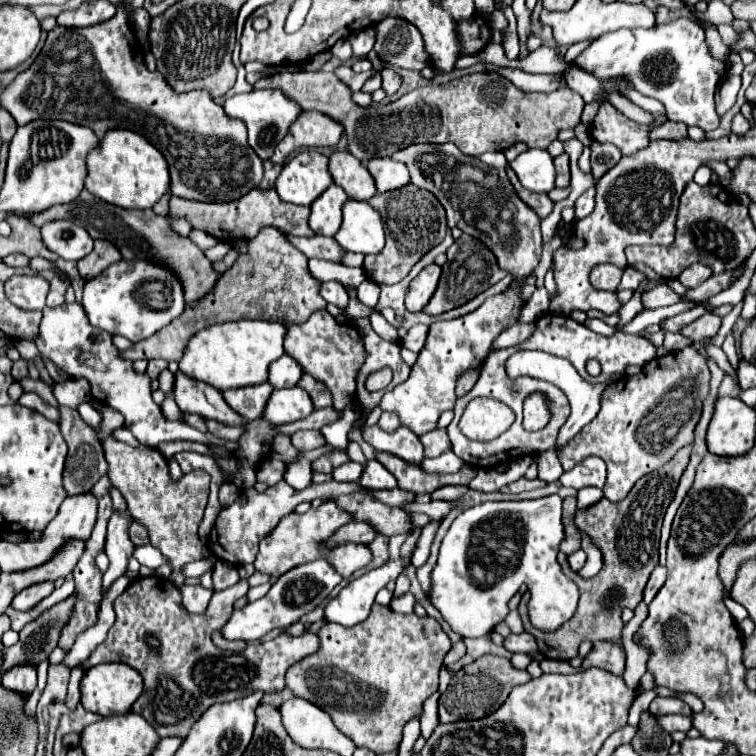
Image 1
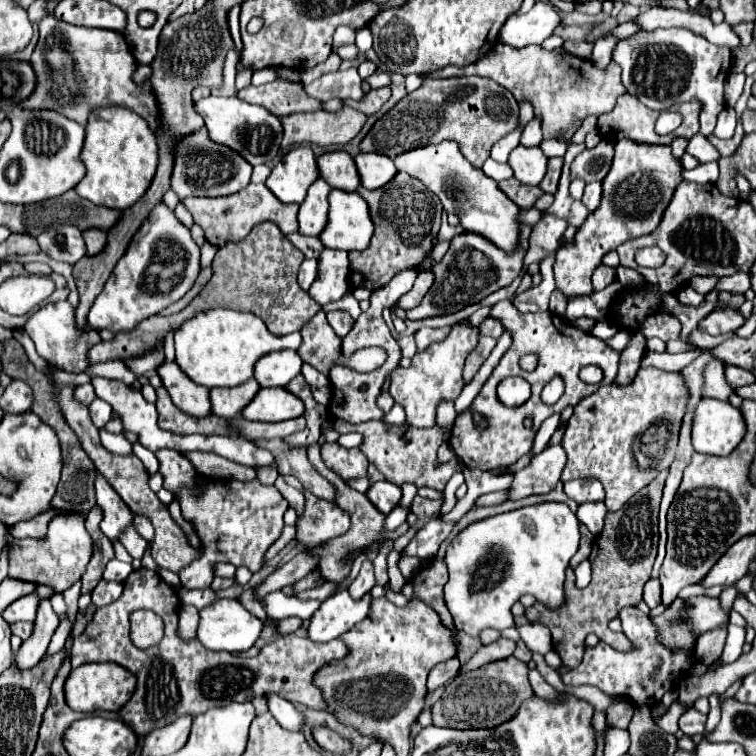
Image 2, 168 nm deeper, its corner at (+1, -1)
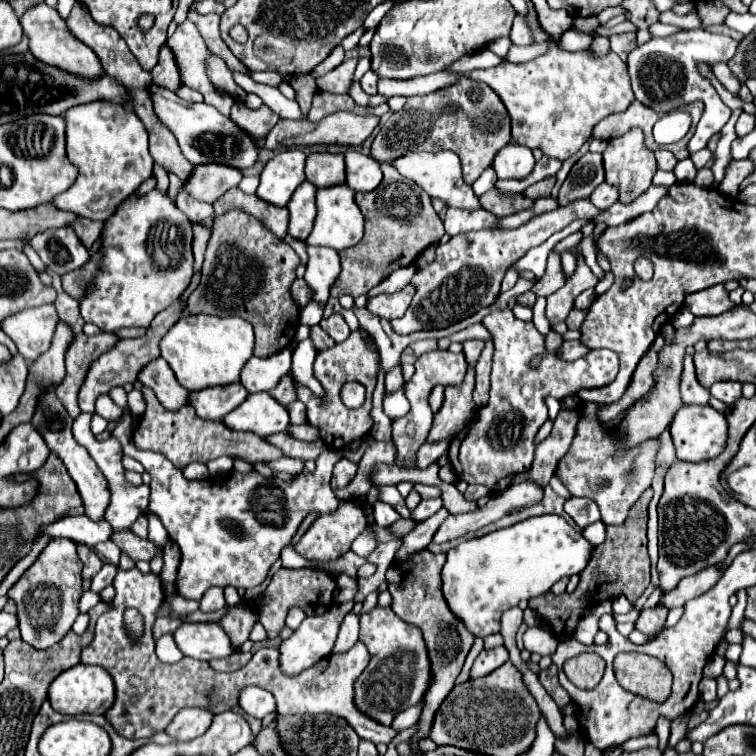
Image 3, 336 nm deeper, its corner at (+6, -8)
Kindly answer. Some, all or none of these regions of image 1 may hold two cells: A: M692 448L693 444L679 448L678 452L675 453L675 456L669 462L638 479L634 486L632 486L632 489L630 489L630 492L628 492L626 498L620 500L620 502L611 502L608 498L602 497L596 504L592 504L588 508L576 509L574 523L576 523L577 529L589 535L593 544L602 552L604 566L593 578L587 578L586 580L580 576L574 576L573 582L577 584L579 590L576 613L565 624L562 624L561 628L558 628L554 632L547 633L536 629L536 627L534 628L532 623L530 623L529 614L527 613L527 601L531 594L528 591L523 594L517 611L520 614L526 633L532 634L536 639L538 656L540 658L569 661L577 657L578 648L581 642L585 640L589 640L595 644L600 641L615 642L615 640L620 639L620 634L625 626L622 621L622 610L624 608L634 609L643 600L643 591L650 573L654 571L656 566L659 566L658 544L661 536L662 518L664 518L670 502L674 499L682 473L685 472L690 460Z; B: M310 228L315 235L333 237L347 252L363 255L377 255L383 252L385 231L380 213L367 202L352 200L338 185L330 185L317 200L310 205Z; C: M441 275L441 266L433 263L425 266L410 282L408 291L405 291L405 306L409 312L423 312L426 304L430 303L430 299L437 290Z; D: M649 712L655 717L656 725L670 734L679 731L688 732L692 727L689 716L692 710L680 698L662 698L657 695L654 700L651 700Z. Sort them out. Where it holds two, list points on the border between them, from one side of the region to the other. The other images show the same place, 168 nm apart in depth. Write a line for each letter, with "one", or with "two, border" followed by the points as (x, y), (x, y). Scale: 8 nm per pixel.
A: one
B: two, border (351, 199), (341, 208), (341, 225), (333, 237)
C: one
D: two, border (654, 716), (665, 713), (682, 713), (688, 716)

